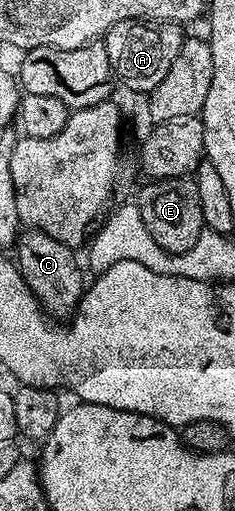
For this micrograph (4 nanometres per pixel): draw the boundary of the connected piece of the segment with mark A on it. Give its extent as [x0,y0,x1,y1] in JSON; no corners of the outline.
[102,20,185,92]

